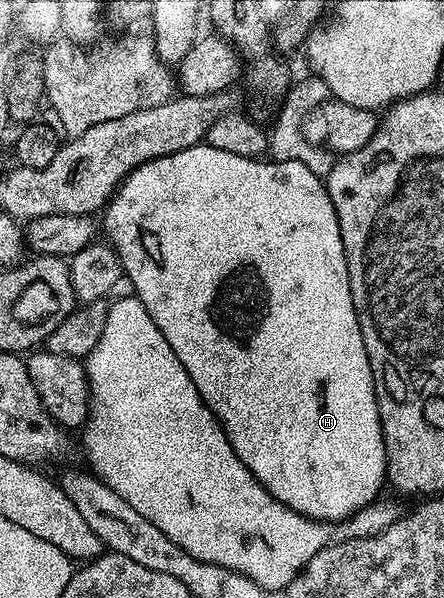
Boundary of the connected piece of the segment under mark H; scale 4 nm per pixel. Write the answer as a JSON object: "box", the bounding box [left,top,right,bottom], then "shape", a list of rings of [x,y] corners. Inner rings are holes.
{"box":[103,143,387,523],"shape":[[[202,143],[191,147],[187,151],[179,151],[170,157],[160,157],[154,161],[148,161],[145,165],[134,169],[125,178],[123,187],[118,188],[109,204],[105,206],[103,216],[105,216],[105,225],[109,228],[110,238],[108,237],[108,240],[113,248],[117,250],[117,258],[121,261],[124,276],[127,278],[127,281],[129,277],[130,283],[133,284],[132,292],[143,303],[143,307],[147,307],[147,313],[151,315],[155,327],[159,327],[159,331],[163,331],[163,339],[167,339],[167,343],[171,343],[175,355],[179,355],[179,363],[183,363],[187,375],[191,375],[191,383],[195,383],[195,387],[199,391],[205,406],[217,416],[217,421],[223,427],[223,431],[227,435],[235,455],[239,455],[239,459],[248,467],[251,475],[255,475],[255,479],[259,479],[261,486],[272,497],[279,499],[281,503],[291,507],[297,513],[310,517],[312,521],[340,523],[352,517],[354,513],[358,513],[359,510],[370,508],[374,504],[372,501],[380,495],[381,488],[386,488],[387,485],[385,435],[381,426],[381,412],[377,406],[377,382],[373,379],[371,363],[367,359],[367,347],[361,334],[359,319],[357,318],[357,308],[353,305],[353,296],[349,286],[349,272],[347,271],[347,259],[345,258],[345,248],[343,247],[343,235],[339,229],[337,212],[331,203],[331,195],[325,189],[322,178],[314,174],[302,162],[279,162],[272,159],[240,157],[239,155],[231,155],[231,151],[219,151],[215,147],[208,145],[208,143]]]}

